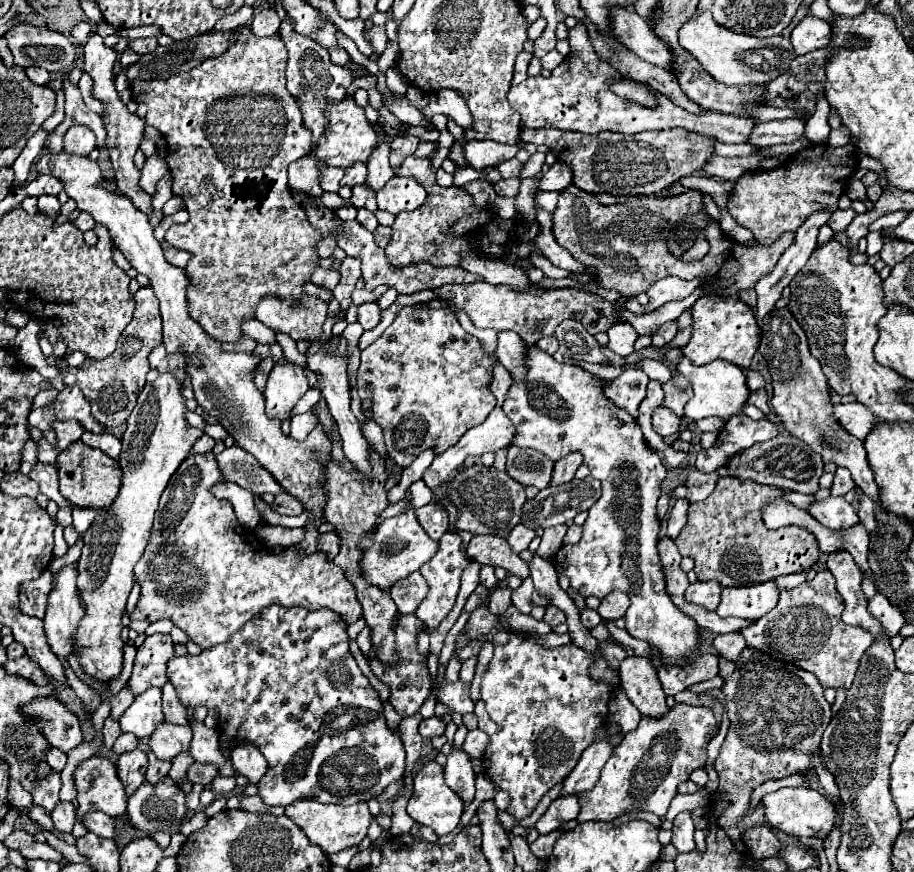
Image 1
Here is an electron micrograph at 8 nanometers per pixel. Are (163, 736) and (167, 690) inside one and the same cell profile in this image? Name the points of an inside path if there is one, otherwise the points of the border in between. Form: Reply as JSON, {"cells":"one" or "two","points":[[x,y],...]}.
{"cells":"two","points":[[165,722],[173,723],[176,725],[188,724]]}

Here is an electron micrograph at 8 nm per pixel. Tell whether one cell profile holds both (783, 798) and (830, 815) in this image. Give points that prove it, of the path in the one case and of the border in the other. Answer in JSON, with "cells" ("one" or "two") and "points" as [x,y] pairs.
{"cells":"one","points":[[806,818]]}

